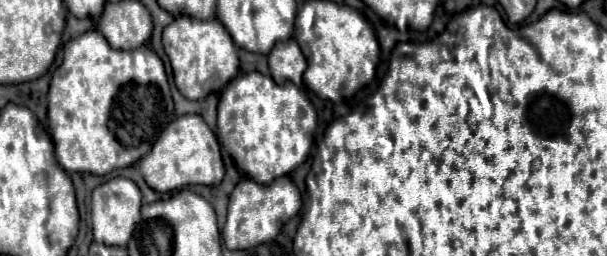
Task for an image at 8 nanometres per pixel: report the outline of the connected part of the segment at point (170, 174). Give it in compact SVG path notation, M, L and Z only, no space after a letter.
M179 116L175 118L165 132L161 132L157 144L147 156L139 160L139 170L145 182L157 192L171 192L189 184L219 184L223 180L225 168L219 152L219 142L209 130L201 116Z

